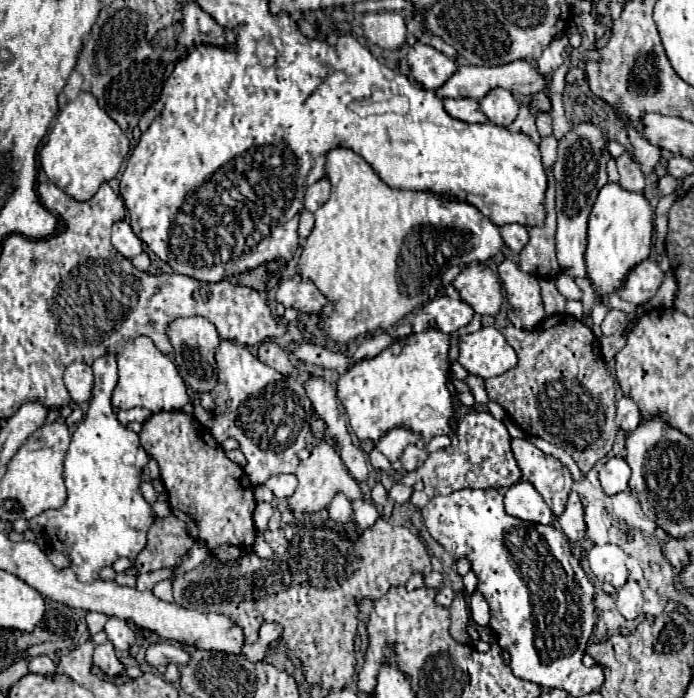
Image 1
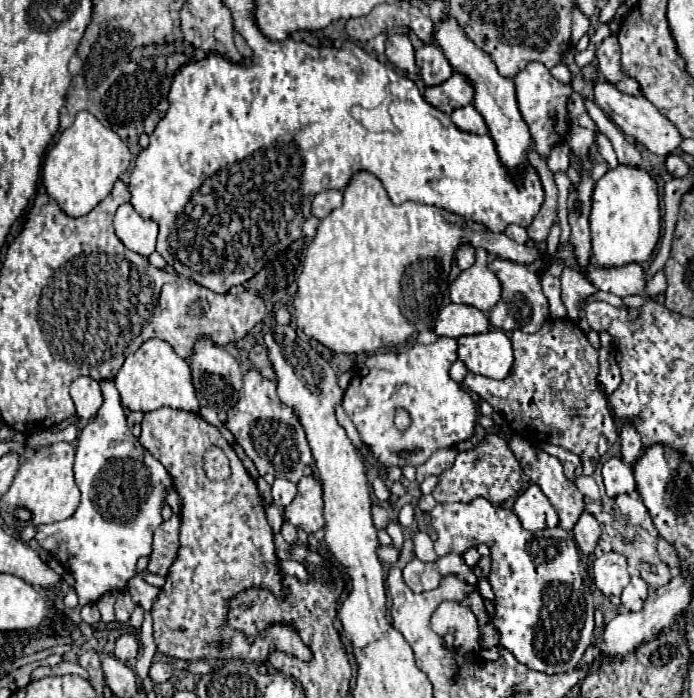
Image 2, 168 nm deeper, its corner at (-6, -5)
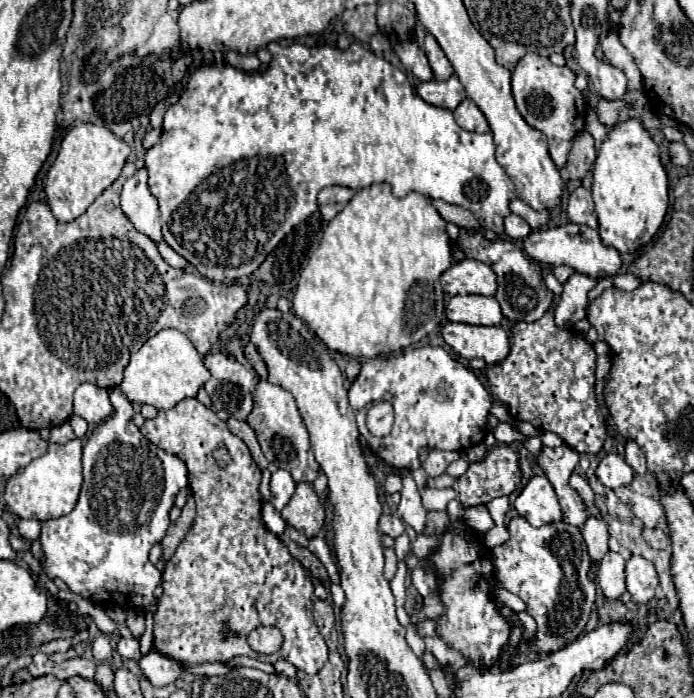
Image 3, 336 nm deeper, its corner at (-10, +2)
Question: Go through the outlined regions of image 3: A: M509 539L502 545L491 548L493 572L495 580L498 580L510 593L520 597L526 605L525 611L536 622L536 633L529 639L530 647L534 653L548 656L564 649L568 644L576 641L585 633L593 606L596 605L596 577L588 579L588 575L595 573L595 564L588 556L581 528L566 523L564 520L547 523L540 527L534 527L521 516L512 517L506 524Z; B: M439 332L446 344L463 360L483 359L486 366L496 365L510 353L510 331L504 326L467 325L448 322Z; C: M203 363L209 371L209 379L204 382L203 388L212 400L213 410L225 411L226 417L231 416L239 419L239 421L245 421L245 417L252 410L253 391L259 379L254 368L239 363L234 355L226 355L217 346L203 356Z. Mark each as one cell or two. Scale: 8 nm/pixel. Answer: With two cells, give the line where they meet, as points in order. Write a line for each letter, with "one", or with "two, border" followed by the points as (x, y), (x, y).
A: one
B: one
C: one

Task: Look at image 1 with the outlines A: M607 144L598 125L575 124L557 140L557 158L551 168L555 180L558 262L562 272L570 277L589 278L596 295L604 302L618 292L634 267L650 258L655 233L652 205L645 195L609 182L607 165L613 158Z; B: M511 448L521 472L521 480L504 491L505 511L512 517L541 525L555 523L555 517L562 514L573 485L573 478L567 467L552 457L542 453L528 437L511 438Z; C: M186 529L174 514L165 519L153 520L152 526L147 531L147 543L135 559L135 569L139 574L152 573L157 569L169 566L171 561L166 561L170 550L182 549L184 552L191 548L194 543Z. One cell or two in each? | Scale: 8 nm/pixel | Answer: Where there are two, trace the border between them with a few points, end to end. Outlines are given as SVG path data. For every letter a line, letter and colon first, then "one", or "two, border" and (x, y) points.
A: two, border (608, 181), (594, 199), (587, 221), (584, 251), (584, 266), (587, 277)
B: two, border (521, 480), (527, 480), (535, 488), (554, 517)
C: one

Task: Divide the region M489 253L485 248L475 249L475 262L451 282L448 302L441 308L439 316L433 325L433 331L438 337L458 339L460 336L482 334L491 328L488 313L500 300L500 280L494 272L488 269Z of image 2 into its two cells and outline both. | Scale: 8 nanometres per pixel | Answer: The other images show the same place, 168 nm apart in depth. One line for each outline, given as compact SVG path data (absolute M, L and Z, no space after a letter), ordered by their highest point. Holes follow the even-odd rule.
M485 248L475 249L475 262L451 282L448 302L467 304L489 313L500 300L500 280L488 269L489 253Z
M446 302L433 325L438 337L458 339L460 336L482 334L490 330L489 315L467 304Z

